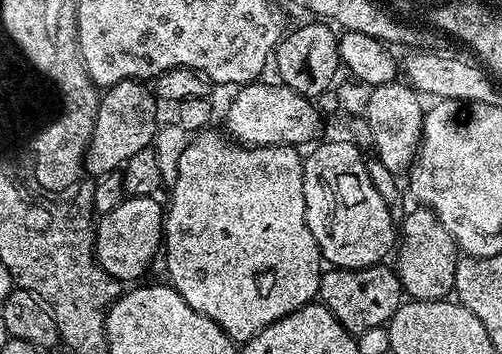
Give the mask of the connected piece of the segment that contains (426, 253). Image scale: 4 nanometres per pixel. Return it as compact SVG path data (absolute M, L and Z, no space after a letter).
M417 205L414 208L414 211L412 208L399 223L399 246L395 251L395 259L397 255L395 270L401 282L402 292L410 300L449 299L454 294L453 286L459 258L458 245L443 225L443 221L439 221L436 213L424 205Z

